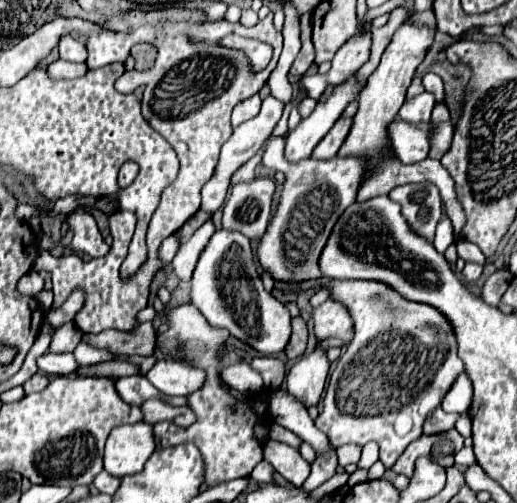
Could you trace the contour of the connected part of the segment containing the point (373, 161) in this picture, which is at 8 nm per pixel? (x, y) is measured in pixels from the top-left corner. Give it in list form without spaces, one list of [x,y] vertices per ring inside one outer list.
[[[404,22],[396,30],[392,42],[388,44],[388,48],[382,54],[380,66],[370,74],[366,86],[358,94],[358,112],[352,118],[354,124],[350,128],[350,134],[346,136],[342,148],[338,150],[338,158],[348,158],[348,156],[366,158],[366,178],[362,180],[362,186],[358,188],[356,202],[366,202],[368,198],[388,194],[392,188],[402,186],[402,184],[410,184],[410,182],[436,184],[440,190],[446,214],[450,216],[450,220],[454,224],[454,242],[458,242],[458,232],[464,224],[464,212],[456,200],[454,180],[450,178],[448,170],[442,168],[440,160],[434,160],[434,158],[426,158],[418,164],[404,166],[402,162],[398,162],[398,158],[394,158],[394,154],[390,154],[390,138],[386,138],[386,126],[398,116],[398,112],[406,100],[406,90],[414,78],[416,66],[424,60],[424,54],[430,48],[432,38],[434,38],[434,30],[428,30],[428,28],[420,30],[420,28],[410,26],[410,22]]]

